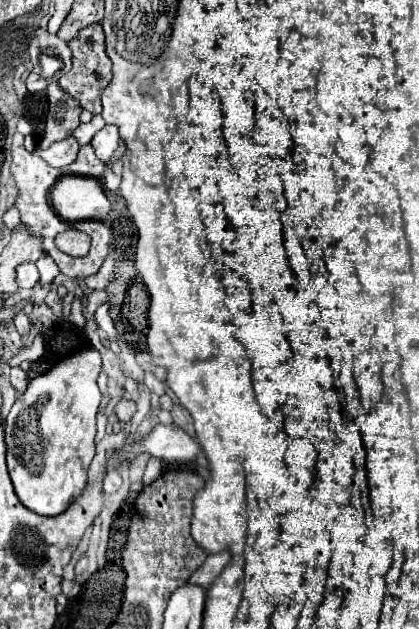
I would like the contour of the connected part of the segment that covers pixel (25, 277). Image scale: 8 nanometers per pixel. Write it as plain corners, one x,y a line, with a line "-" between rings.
22,264
18,268
18,286
20,288
34,288
38,282
36,264

